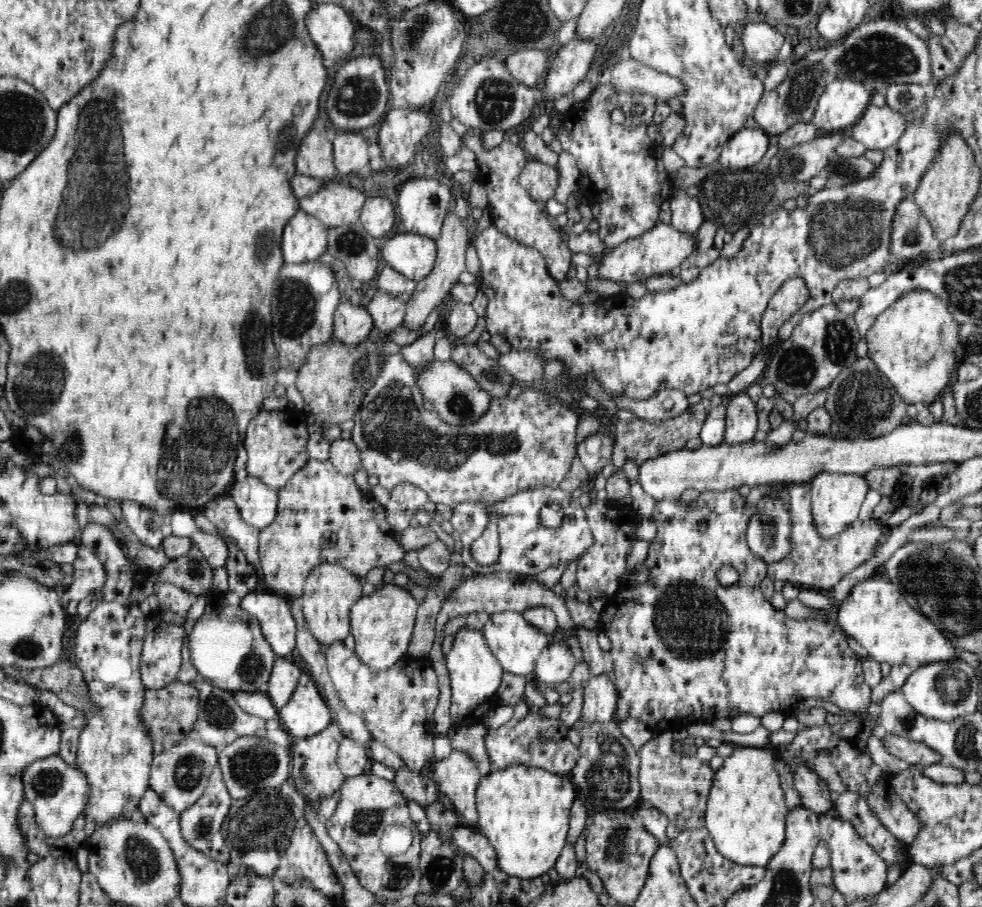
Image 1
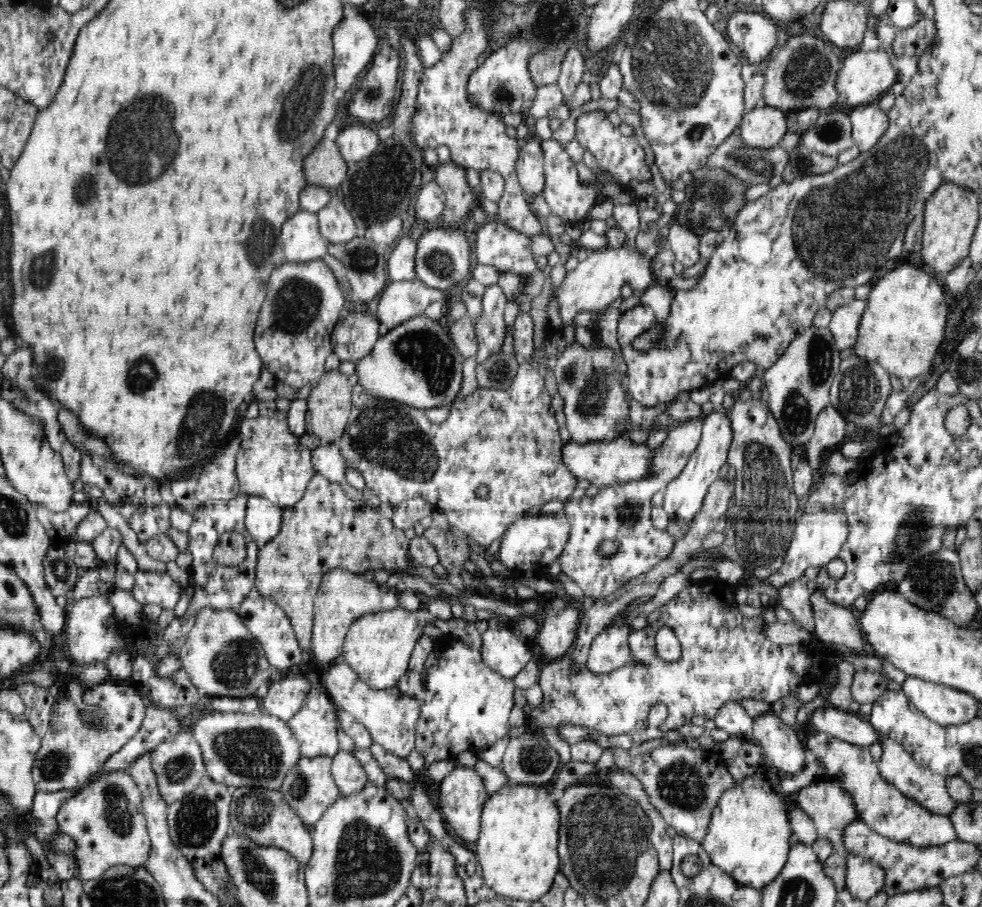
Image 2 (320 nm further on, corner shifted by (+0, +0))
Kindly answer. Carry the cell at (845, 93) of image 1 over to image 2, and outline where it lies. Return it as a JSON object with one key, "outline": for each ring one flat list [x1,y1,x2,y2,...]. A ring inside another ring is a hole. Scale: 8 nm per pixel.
{"outline":[[884,48,862,50,840,64,835,90,844,104,874,104,876,98,890,90,898,75]]}

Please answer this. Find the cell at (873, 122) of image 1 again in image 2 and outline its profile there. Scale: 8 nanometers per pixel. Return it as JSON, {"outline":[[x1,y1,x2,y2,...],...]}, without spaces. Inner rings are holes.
{"outline":[[878,104,857,106,848,112,851,120,851,138,860,151,871,149,889,127,889,118]]}

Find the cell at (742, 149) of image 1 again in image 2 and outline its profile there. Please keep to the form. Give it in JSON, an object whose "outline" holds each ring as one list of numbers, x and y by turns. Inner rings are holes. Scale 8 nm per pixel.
{"outline":[[755,107,745,112,739,124,739,140,752,149,769,149,781,144,788,130,788,120,780,109]]}

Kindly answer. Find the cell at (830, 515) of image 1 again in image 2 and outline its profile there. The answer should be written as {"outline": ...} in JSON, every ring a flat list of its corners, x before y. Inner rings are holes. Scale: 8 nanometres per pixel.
{"outline":[[802,510,797,516,797,524,790,546,787,548,783,565,770,576,767,576,764,582,770,584,772,588,780,590,782,586,790,584,796,578,801,579,804,570,808,566,825,566,830,560,839,558,839,552,842,550,849,533,848,517,845,510,832,510,832,512,829,512,829,510,819,510,812,513,806,513]]}

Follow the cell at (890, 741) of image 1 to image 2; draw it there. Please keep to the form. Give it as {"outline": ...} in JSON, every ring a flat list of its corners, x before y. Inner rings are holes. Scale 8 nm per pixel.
{"outline":[[825,705,814,709,810,713,808,723,812,729,821,730,840,740,863,747,870,747,874,742,881,744,883,739,867,718,847,713,836,706]]}

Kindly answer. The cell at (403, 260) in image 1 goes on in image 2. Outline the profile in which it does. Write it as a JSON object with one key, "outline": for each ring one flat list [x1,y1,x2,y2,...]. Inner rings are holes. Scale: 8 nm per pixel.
{"outline":[[433,228,423,233,415,242,415,273,417,279,430,288,446,290,464,281,466,274,470,272,470,266,470,242,461,228]]}

